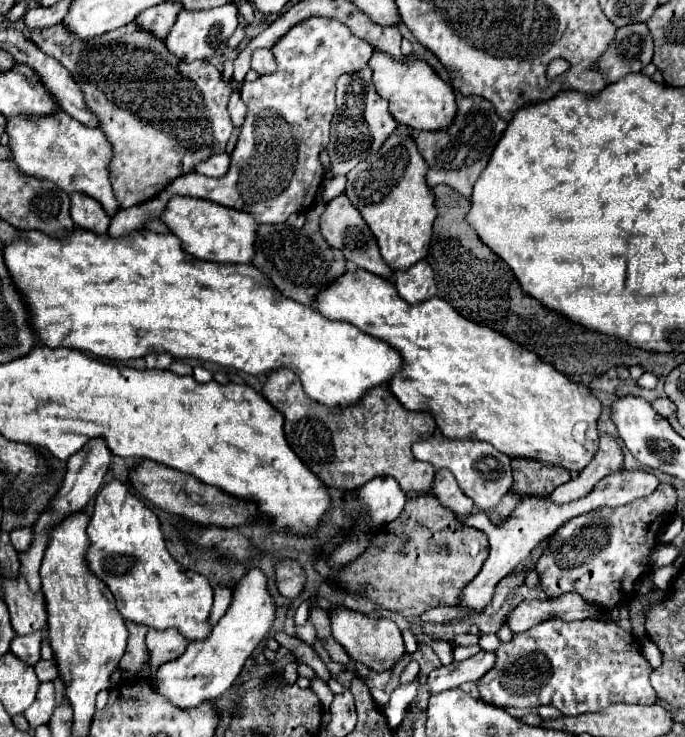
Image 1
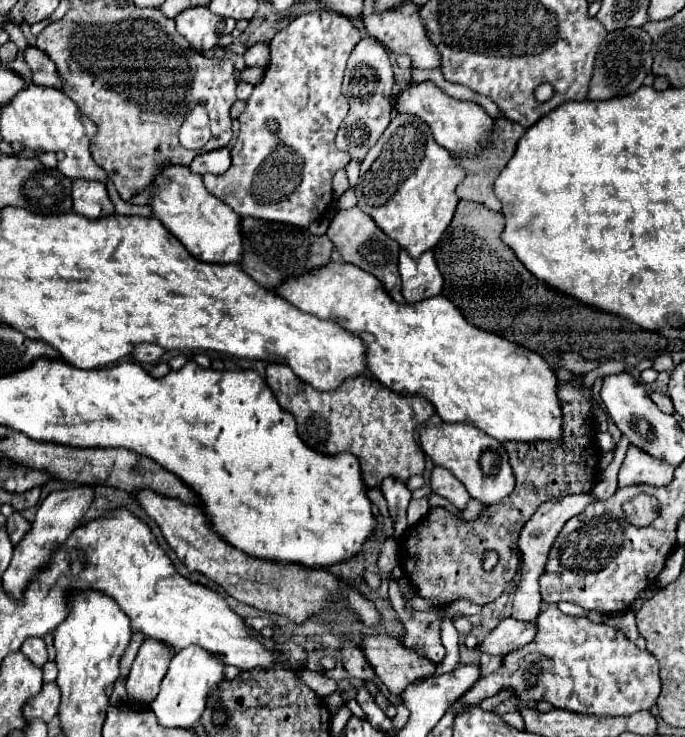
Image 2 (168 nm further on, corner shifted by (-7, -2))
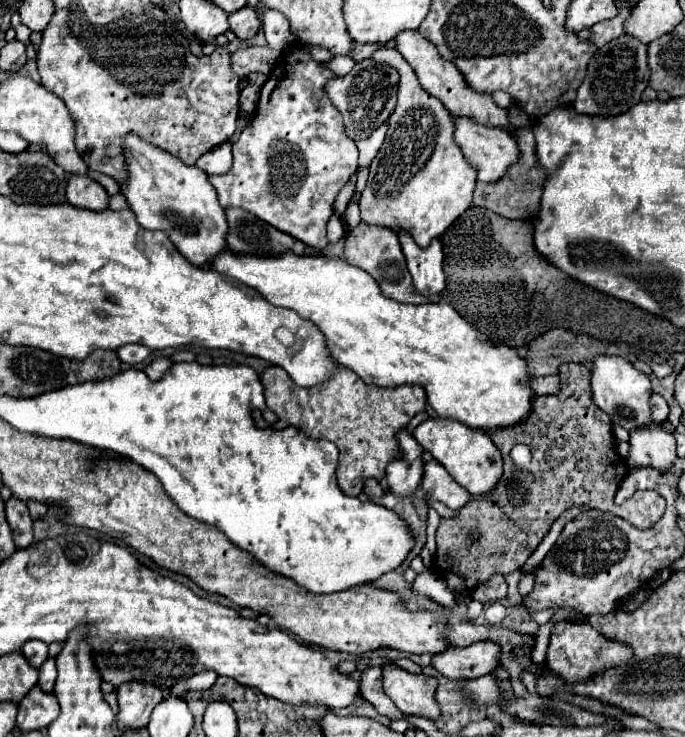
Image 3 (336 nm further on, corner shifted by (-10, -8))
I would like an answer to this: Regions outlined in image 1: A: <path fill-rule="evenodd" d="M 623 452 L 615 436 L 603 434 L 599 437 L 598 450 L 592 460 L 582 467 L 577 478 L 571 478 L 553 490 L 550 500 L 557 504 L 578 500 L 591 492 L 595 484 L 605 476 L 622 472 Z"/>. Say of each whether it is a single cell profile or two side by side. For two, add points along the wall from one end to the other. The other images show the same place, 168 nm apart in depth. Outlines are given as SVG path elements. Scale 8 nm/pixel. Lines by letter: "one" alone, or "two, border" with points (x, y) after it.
A: one

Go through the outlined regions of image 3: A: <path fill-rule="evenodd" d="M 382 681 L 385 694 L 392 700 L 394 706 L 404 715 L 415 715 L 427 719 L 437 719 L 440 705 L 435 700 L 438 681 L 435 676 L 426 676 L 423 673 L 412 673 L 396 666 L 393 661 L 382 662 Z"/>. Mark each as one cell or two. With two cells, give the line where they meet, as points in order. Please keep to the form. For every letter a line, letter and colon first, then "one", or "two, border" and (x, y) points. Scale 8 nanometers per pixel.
A: one

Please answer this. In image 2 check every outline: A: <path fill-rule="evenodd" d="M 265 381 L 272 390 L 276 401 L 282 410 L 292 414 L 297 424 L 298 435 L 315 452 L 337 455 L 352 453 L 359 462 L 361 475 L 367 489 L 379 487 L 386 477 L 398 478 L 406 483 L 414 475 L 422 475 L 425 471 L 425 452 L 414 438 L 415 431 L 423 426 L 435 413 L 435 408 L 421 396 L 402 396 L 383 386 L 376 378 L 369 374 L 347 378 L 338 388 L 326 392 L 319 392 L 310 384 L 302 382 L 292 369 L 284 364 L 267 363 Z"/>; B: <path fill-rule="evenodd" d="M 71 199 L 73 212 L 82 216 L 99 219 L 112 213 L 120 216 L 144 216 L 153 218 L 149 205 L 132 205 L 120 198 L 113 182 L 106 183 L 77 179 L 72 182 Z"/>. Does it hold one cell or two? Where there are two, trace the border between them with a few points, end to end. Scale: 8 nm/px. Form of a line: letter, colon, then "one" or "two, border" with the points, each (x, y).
A: one
B: two, border (105, 183), (107, 196), (115, 212)

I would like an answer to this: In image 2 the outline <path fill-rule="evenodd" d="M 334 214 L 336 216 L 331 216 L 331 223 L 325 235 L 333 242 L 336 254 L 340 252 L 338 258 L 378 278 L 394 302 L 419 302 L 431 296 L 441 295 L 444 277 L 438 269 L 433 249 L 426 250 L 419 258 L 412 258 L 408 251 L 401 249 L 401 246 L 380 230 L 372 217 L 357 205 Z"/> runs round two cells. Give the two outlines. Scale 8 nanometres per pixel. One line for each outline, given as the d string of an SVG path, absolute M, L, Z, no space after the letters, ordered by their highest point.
M357 205L347 210L336 211L334 214L336 216L331 216L331 223L325 235L333 242L336 254L340 252L340 256L337 255L338 258L378 278L394 302L405 302L401 292L401 274L398 269L401 246L380 230L372 217Z
M433 249L426 250L419 258L412 258L408 251L399 253L401 292L407 302L419 302L441 295L444 277L434 257Z

